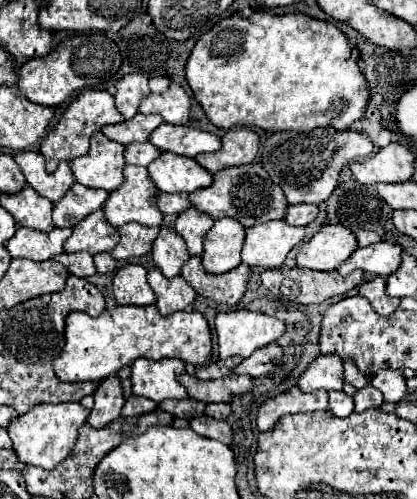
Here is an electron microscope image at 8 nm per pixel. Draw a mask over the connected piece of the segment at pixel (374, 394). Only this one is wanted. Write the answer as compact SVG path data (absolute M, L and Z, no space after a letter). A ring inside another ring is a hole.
M367 384L365 388L355 392L353 402L355 402L355 412L363 412L367 408L379 408L383 404L383 396L379 394L379 390L375 390L371 384Z

